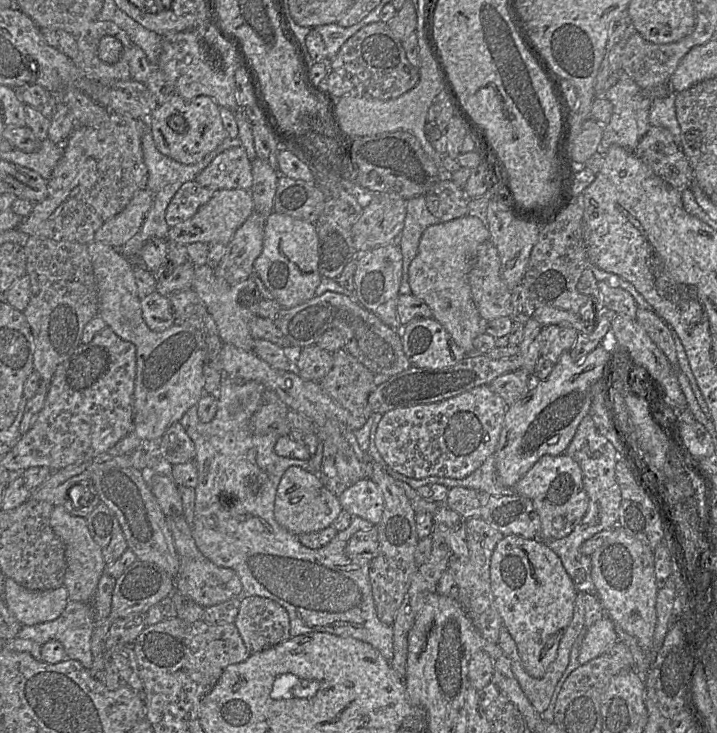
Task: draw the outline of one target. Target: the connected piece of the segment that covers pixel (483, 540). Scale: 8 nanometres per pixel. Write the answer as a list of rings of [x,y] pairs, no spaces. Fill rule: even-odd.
[[[480,518],[466,519],[469,556],[458,558],[452,555],[449,570],[458,587],[458,601],[477,631],[489,642],[498,644],[503,620],[494,602],[490,583],[490,563],[496,545],[505,537],[490,523]]]

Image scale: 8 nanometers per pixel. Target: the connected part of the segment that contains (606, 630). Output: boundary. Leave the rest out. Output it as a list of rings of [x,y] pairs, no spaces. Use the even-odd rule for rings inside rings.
[[[608,616],[598,620],[586,630],[578,656],[580,665],[606,653],[617,641],[618,635],[613,620]]]

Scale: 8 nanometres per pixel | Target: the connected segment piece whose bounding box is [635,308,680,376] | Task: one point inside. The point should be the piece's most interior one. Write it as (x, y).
(658, 330)

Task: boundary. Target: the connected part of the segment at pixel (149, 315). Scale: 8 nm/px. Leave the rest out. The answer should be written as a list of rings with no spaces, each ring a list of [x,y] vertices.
[[[153,291],[140,300],[142,317],[155,332],[162,332],[176,321],[170,298]]]

